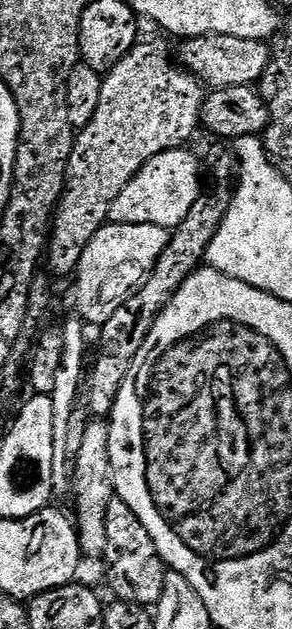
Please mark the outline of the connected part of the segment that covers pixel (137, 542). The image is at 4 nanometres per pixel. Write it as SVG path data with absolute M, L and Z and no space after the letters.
M127 511L111 512L106 520L107 547L105 563L118 567L108 583L117 600L134 603L143 607L155 606L161 598L166 579L166 566L159 558L154 543L140 525L137 518Z

